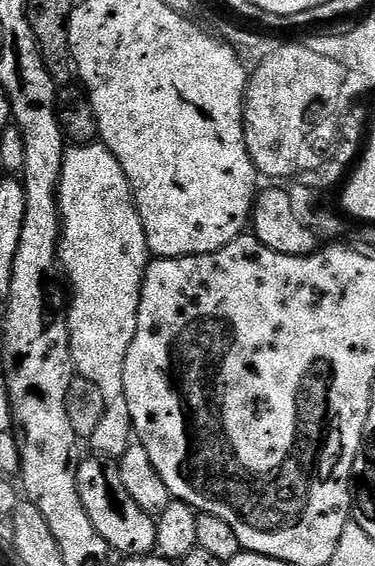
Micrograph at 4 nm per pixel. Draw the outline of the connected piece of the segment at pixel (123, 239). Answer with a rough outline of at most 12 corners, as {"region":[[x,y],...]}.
{"region":[[103,144],[65,153],[58,262],[72,365],[102,391],[86,442],[134,438],[124,365],[150,261]]}

